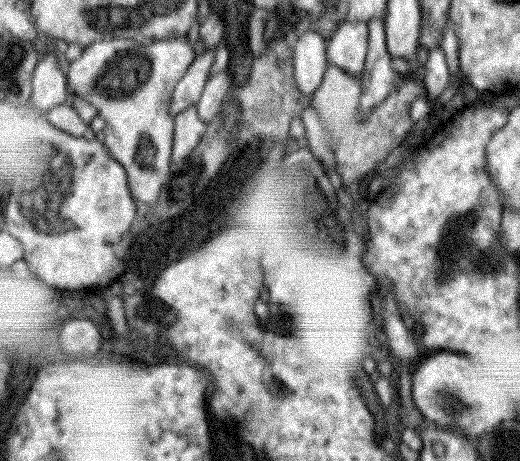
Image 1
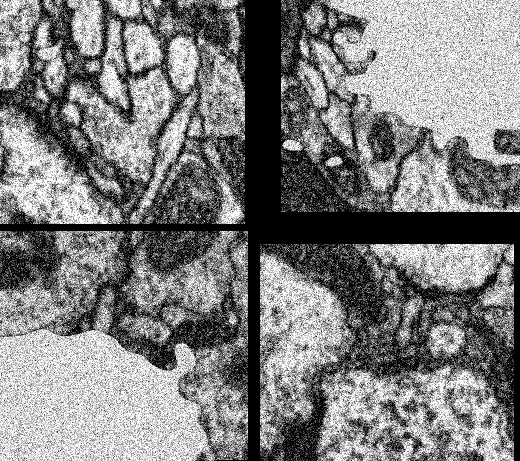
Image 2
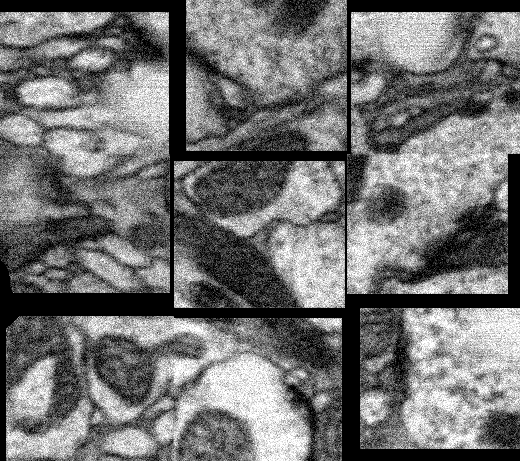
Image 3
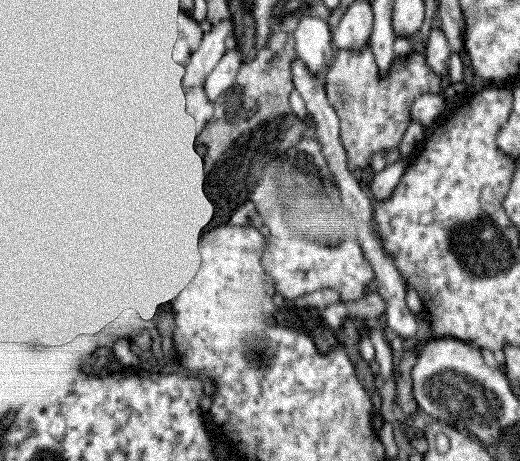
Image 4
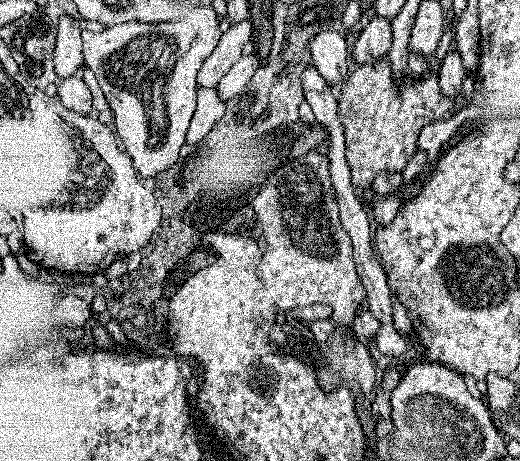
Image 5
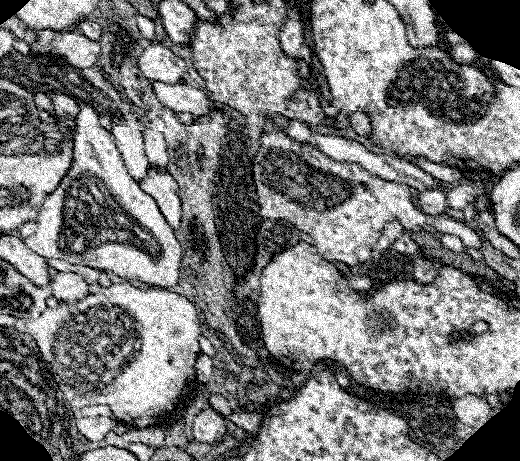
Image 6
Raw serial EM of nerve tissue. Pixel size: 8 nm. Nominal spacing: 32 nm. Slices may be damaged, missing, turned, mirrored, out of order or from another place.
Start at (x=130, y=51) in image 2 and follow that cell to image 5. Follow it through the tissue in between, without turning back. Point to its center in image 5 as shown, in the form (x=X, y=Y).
(x=374, y=42)

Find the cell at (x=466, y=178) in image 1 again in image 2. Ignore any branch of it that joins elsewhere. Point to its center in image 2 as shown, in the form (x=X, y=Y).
(x=53, y=244)

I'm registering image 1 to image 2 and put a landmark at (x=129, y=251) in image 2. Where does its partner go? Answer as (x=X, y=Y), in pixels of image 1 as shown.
(x=364, y=242)

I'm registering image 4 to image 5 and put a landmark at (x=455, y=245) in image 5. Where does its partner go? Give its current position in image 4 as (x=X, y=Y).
(x=457, y=217)

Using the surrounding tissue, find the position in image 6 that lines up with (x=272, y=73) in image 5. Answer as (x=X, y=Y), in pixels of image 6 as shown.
(x=140, y=122)

